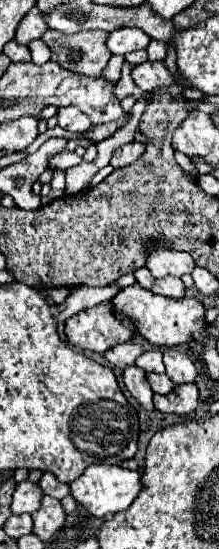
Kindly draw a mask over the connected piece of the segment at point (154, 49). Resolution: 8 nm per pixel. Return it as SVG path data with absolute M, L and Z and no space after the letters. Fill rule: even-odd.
M152 40L146 50L148 50L148 60L164 60L166 58L166 44L164 42Z

